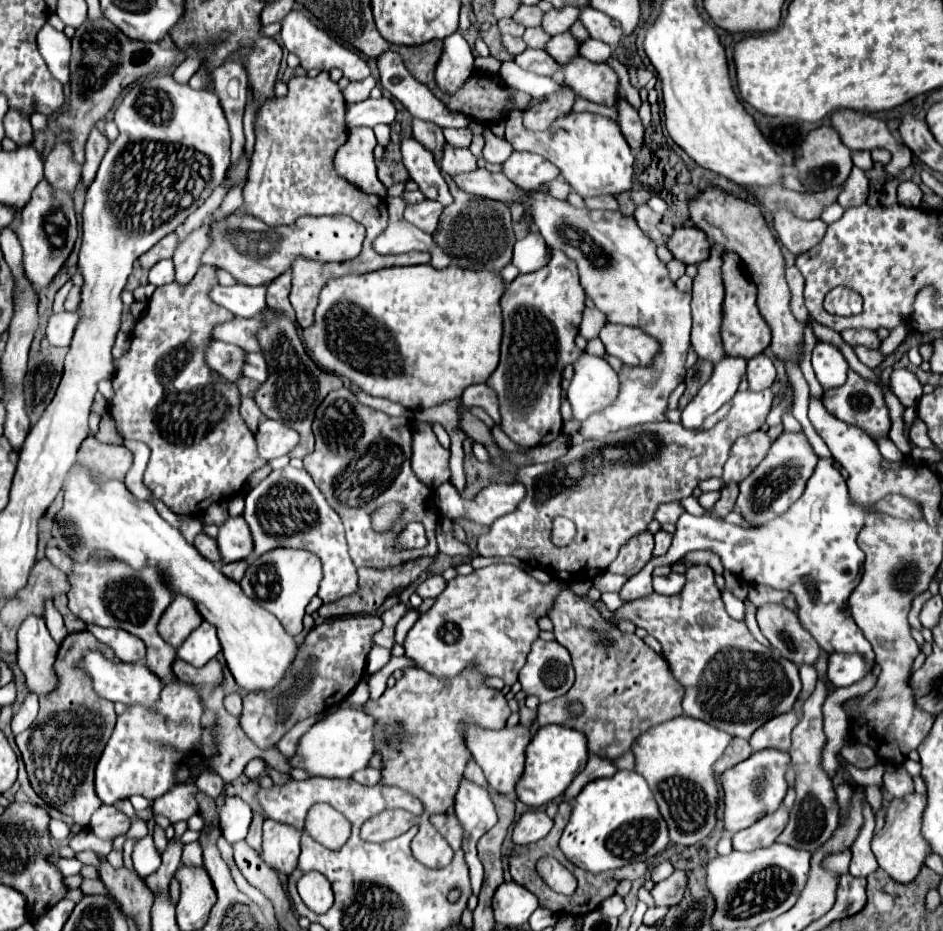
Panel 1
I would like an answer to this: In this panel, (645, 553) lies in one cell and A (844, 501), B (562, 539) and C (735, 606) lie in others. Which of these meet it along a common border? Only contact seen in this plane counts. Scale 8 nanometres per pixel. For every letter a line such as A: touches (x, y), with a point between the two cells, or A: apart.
A: touches (642, 568)
B: apart
C: apart

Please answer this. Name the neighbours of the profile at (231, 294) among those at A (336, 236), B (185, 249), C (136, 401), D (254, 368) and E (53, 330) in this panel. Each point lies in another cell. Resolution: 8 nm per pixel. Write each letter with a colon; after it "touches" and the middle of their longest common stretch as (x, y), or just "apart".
A: touches (250, 284)
B: apart
C: touches (217, 303)
D: apart
E: apart

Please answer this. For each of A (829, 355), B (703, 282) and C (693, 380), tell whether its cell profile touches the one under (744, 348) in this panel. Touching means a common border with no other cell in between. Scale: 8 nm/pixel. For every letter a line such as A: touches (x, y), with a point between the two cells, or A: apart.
A: apart
B: touches (722, 304)
C: apart

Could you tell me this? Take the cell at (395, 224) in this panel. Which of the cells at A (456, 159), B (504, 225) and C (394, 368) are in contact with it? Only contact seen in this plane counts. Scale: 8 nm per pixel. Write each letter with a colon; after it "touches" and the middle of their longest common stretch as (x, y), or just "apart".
A: apart
B: touches (445, 251)
C: touches (441, 268)

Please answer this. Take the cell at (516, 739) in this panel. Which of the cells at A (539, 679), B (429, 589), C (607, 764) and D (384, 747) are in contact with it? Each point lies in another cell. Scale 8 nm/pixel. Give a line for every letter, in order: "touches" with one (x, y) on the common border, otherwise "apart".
A: apart
B: apart
C: apart
D: touches (477, 727)

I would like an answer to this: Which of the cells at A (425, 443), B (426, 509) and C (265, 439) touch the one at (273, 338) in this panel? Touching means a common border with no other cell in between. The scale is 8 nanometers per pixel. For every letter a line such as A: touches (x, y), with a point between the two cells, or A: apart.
A: apart
B: touches (313, 434)
C: touches (288, 427)

